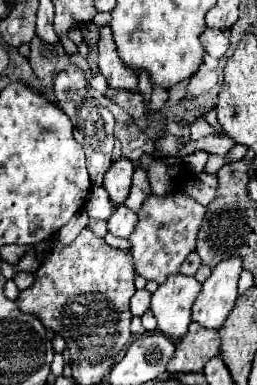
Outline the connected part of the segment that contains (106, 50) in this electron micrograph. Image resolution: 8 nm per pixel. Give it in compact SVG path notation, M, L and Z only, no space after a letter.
M108 26L100 28L100 40L98 40L98 66L100 74L106 76L108 84L112 88L124 88L124 90L138 90L138 76L132 68L126 68L118 56L118 48L112 40L112 32Z

